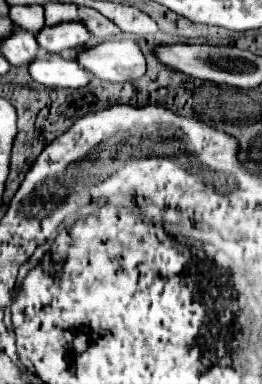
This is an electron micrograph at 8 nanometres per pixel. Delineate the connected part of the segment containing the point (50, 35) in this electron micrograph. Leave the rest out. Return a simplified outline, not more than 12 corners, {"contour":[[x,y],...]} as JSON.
{"contour":[[84,24],[46,26],[36,34],[50,54],[82,48],[90,40]]}

